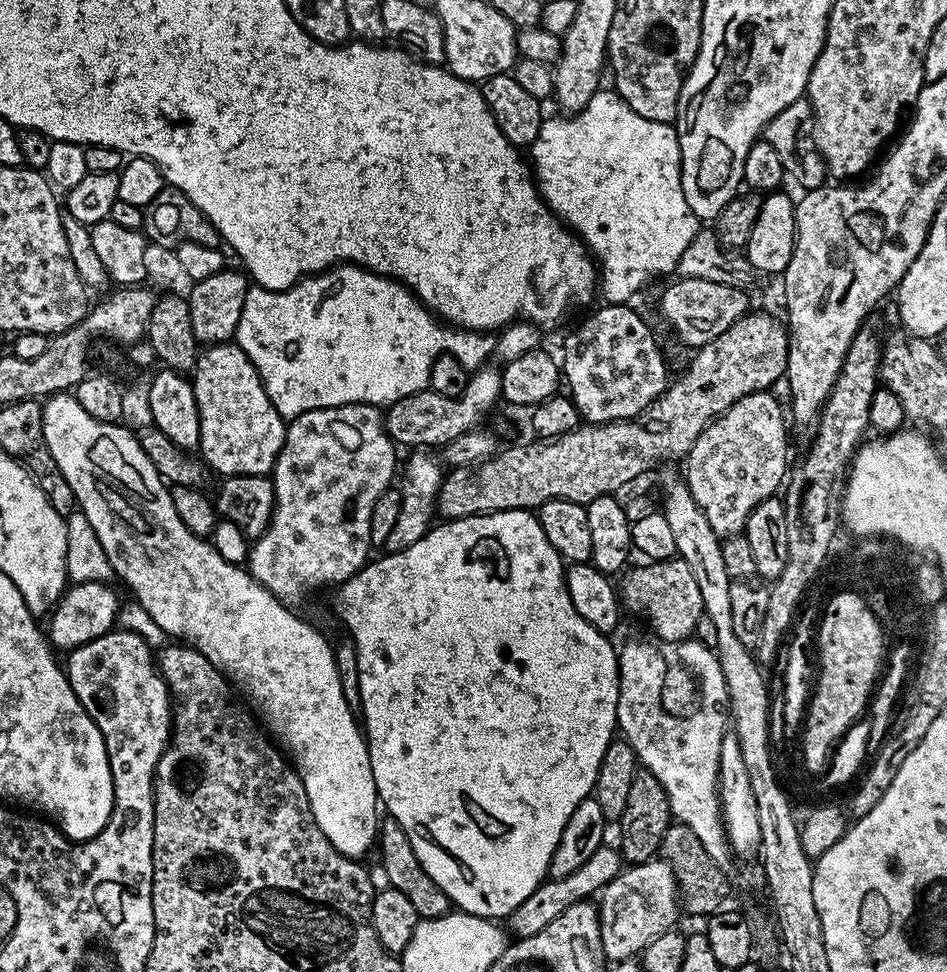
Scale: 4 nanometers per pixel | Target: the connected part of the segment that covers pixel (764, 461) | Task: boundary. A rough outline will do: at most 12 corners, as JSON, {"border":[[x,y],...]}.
{"border":[[751,392],[709,422],[682,475],[739,537],[790,471],[786,408]]}

